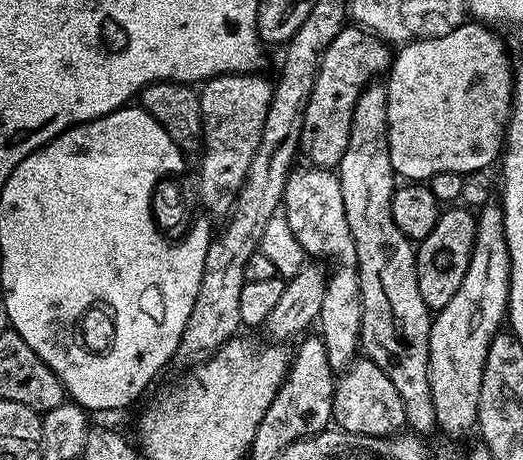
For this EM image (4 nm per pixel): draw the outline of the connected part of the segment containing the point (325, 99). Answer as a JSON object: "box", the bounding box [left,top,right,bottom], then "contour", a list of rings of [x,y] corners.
{"box":[300,24,394,168],"contour":[[[355,24],[345,25],[334,40],[320,55],[320,67],[314,80],[314,88],[308,97],[300,150],[309,158],[313,167],[336,168],[346,152],[350,140],[350,120],[354,116],[354,104],[364,87],[385,73],[391,67],[394,54],[375,34],[361,30]]]}

